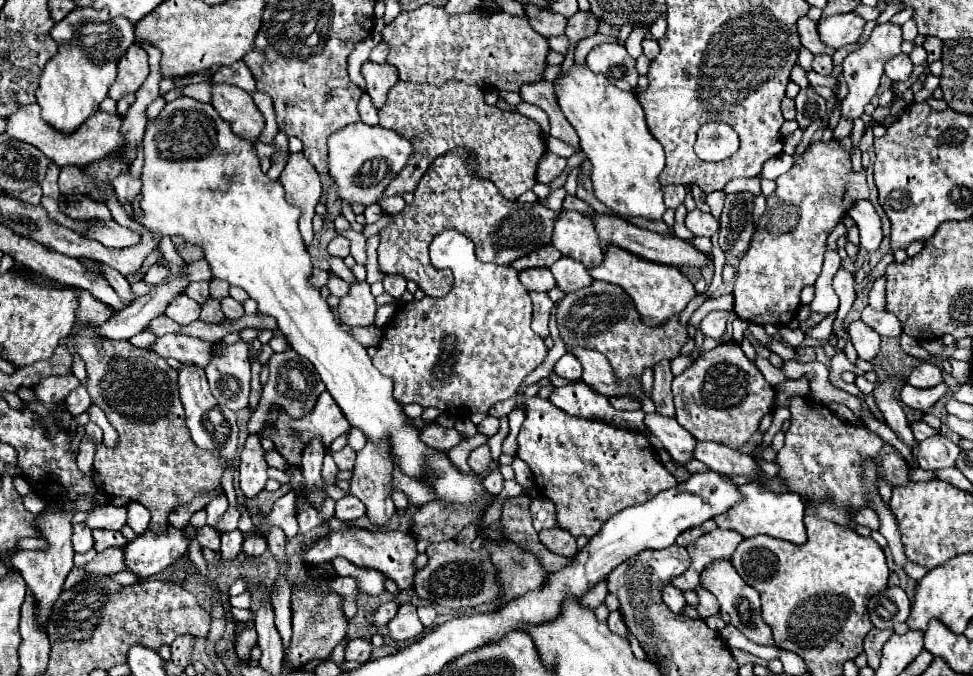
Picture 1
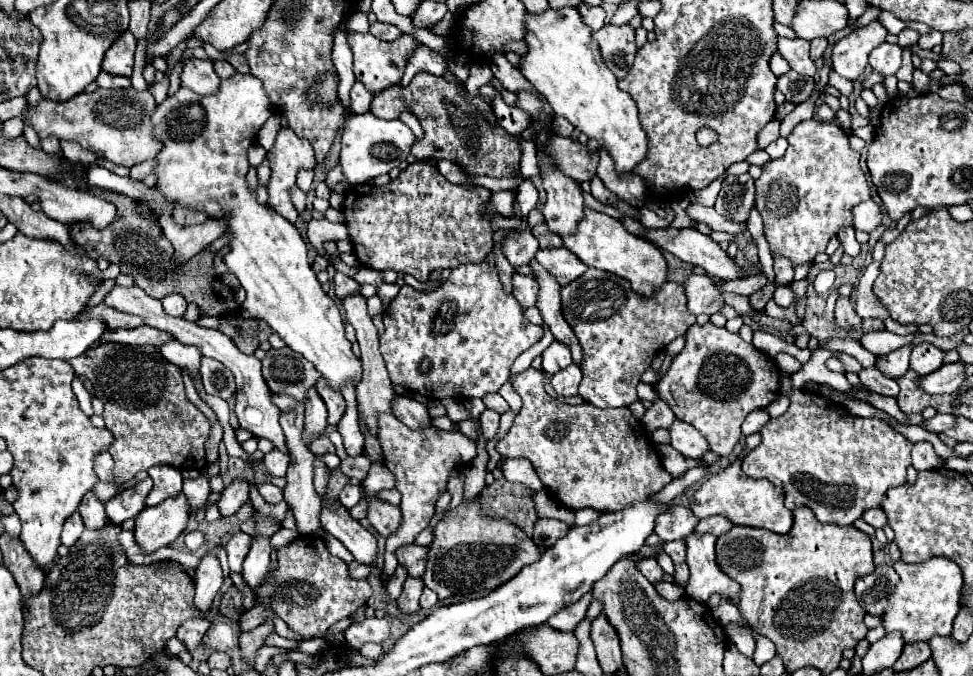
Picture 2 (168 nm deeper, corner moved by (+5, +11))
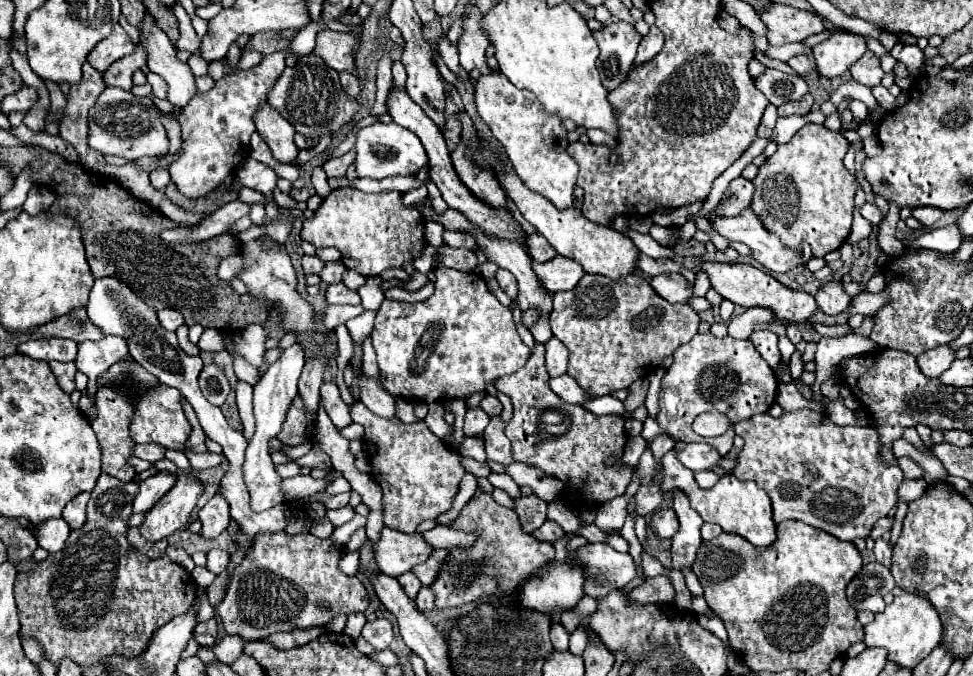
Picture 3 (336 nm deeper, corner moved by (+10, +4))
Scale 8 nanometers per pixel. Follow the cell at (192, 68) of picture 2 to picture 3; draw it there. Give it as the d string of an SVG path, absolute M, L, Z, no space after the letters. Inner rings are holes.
M145 14L139 30L139 44L147 52L147 68L165 78L169 84L169 102L183 108L195 96L195 76L189 64L177 60L177 50L151 14Z

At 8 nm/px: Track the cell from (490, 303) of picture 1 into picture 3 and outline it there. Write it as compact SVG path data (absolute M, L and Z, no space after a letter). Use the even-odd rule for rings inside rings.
M445 266L437 268L435 292L425 302L383 300L371 330L371 342L377 352L381 384L393 396L432 403L443 398L463 398L485 390L485 384L517 372L529 358L531 348L519 338L511 310L505 308L487 288L481 274L459 272Z

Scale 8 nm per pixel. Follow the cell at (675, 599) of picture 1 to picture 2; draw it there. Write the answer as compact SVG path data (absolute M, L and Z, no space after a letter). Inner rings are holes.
M642 559L638 569L642 569L642 573L646 575L646 579L648 579L650 583L664 581L664 571L662 571L662 567L658 565L656 559Z

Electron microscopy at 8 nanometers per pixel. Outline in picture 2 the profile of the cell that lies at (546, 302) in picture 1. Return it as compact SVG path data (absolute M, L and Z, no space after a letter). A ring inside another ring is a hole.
M514 273L512 277L512 285L514 285L514 297L528 309L534 307L538 301L538 283L532 277L524 277L520 273Z

